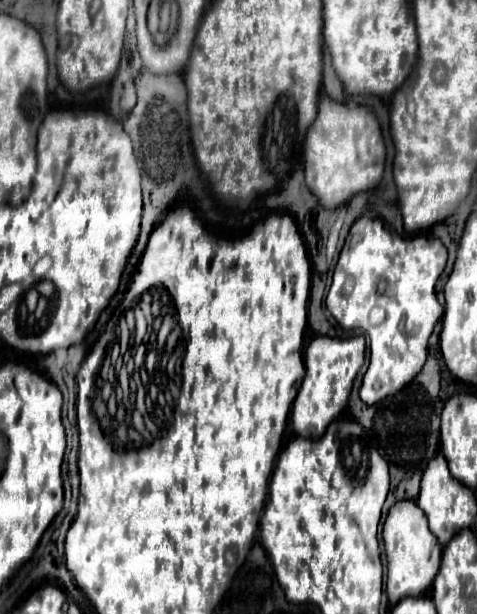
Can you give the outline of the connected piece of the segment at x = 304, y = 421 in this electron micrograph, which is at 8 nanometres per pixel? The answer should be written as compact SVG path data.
M314 336L304 352L306 376L298 390L298 396L292 404L292 428L302 438L320 438L326 426L346 408L352 382L364 364L366 342L364 336L352 338L330 338Z

